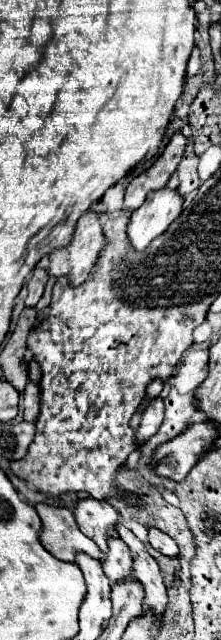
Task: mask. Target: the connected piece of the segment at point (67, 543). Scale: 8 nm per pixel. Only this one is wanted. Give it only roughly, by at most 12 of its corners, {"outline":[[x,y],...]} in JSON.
{"outline":[[36,505],[40,543],[60,561],[102,559],[66,507]]}

